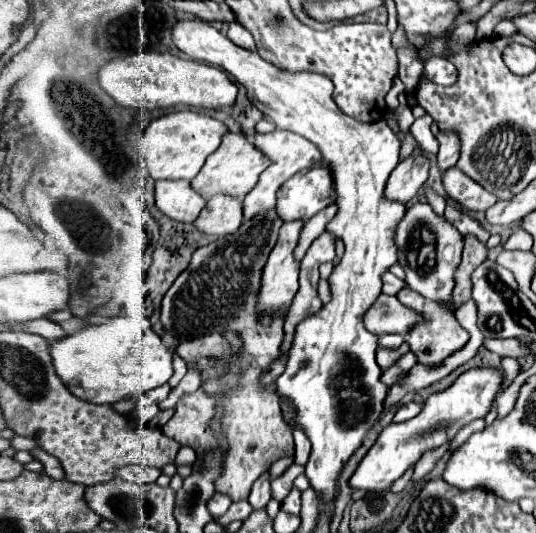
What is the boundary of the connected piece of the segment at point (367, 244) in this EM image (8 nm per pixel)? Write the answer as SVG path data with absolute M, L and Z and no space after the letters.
M181 18L173 28L173 40L175 46L185 52L189 58L219 66L225 72L229 72L239 84L243 84L249 92L249 100L265 114L269 116L277 128L295 132L299 136L305 136L311 140L323 154L323 158L329 162L335 178L337 188L337 206L339 214L335 220L331 220L331 226L327 226L329 232L339 236L345 244L345 256L339 266L335 266L333 274L329 276L331 294L333 300L325 304L319 314L311 314L297 326L297 334L293 340L291 356L287 362L287 368L283 376L277 380L277 396L287 398L295 406L295 426L301 428L307 438L313 444L311 458L307 462L305 476L309 478L311 486L319 490L325 498L331 498L335 476L339 474L339 468L343 466L343 460L347 462L349 456L361 446L363 436L371 430L371 426L379 420L383 410L383 400L387 396L387 386L381 384L381 368L375 362L375 350L379 336L373 332L367 332L363 324L365 312L371 308L371 304L381 294L381 276L397 262L397 244L395 244L395 230L401 218L405 216L405 206L385 200L383 188L387 182L387 176L399 162L399 140L393 134L393 130L387 126L385 120L379 122L359 122L347 114L343 114L337 104L333 102L333 82L325 74L315 72L287 72L267 60L263 60L257 52L249 52L241 46L235 46L227 36L223 36L219 30L215 30L209 22L195 20L195 18Z

